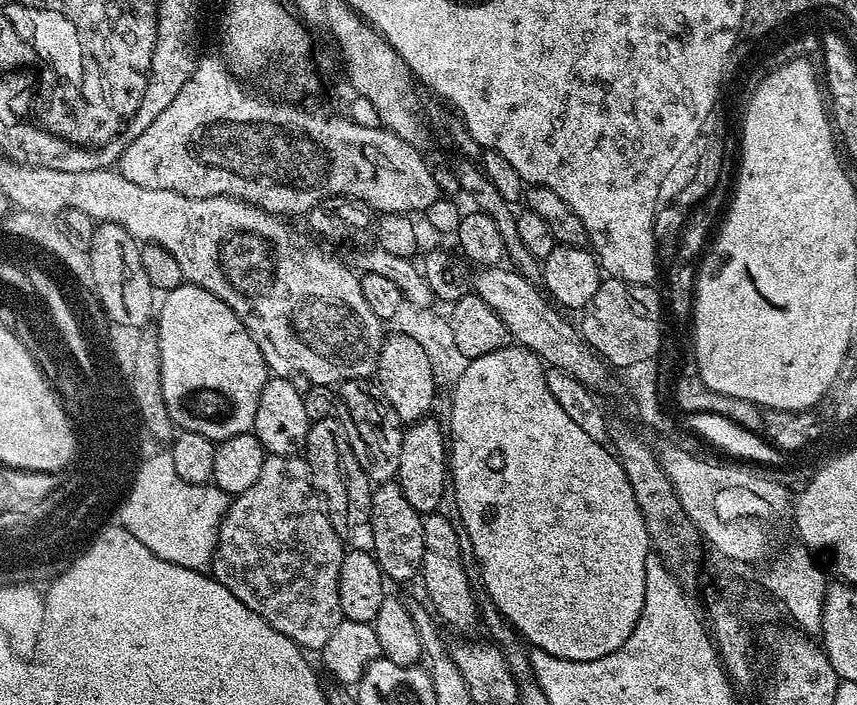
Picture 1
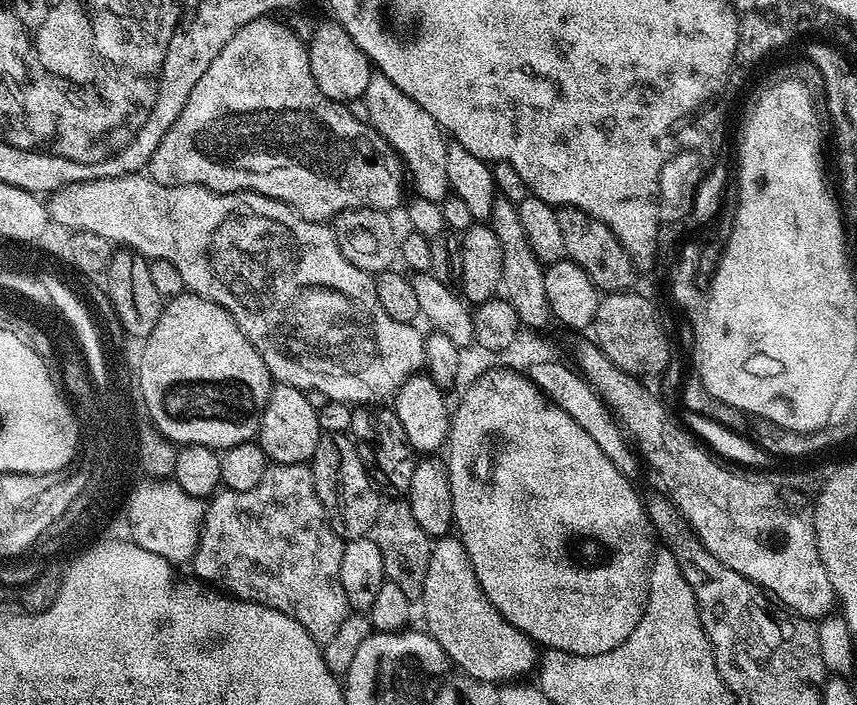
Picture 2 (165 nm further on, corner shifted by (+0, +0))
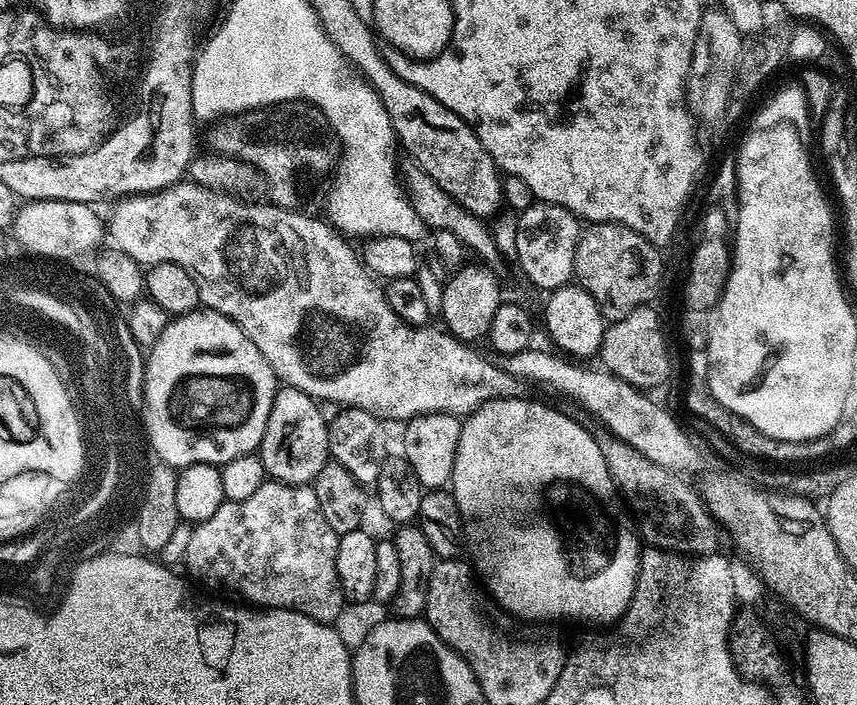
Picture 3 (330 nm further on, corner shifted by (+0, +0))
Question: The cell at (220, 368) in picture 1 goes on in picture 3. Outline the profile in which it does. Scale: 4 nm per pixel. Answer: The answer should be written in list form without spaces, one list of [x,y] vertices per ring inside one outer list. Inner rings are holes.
[[[203,306],[195,308],[193,312],[187,312],[181,316],[173,316],[168,321],[166,330],[162,330],[162,338],[154,342],[152,348],[146,352],[146,367],[144,370],[144,393],[143,393],[143,431],[148,432],[157,441],[151,447],[151,451],[156,454],[157,461],[166,463],[174,469],[182,469],[191,464],[214,464],[222,466],[239,456],[253,455],[259,449],[262,438],[266,434],[266,422],[270,418],[270,406],[274,402],[278,391],[278,381],[270,362],[262,358],[262,350],[242,334],[242,330],[230,318],[218,314],[212,308]]]

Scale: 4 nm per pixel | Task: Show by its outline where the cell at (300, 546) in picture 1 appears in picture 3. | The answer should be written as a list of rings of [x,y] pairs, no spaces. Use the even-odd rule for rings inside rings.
[[[268,478],[265,479],[262,486],[258,486],[258,490],[254,490],[254,494],[250,494],[250,498],[242,498],[242,502],[225,500],[222,506],[218,506],[218,510],[214,510],[212,517],[206,518],[201,524],[193,527],[190,534],[190,546],[186,546],[186,554],[182,564],[183,567],[188,567],[189,573],[187,572],[187,575],[189,577],[192,575],[194,579],[201,580],[202,583],[209,584],[212,588],[225,588],[228,592],[237,592],[242,599],[249,600],[249,602],[244,601],[249,605],[259,606],[264,610],[285,608],[291,612],[306,614],[310,619],[316,620],[320,624],[332,624],[346,605],[344,591],[340,589],[338,566],[336,565],[339,541],[340,538],[330,526],[330,522],[326,522],[326,514],[322,514],[322,506],[318,506],[318,494],[315,487],[306,484],[284,484],[280,480]]]

